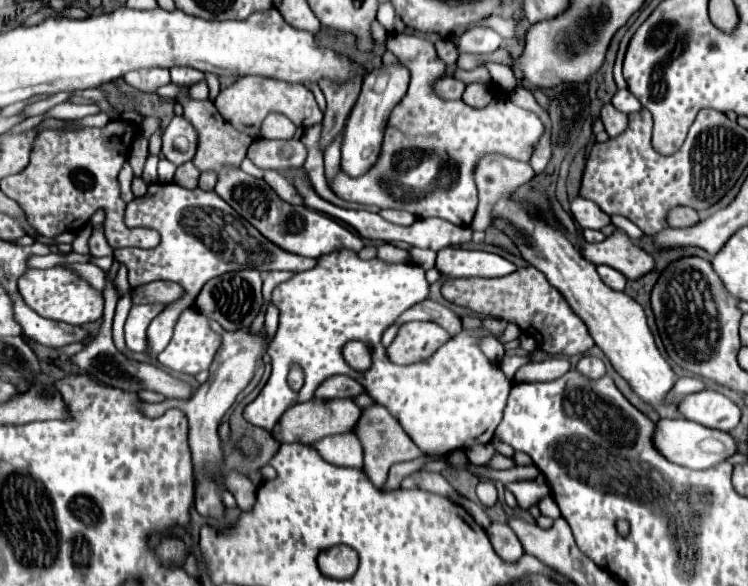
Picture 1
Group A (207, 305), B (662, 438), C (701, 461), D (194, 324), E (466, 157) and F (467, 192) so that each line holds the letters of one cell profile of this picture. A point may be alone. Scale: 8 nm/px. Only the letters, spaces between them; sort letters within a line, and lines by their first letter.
A
B C
D
E F

